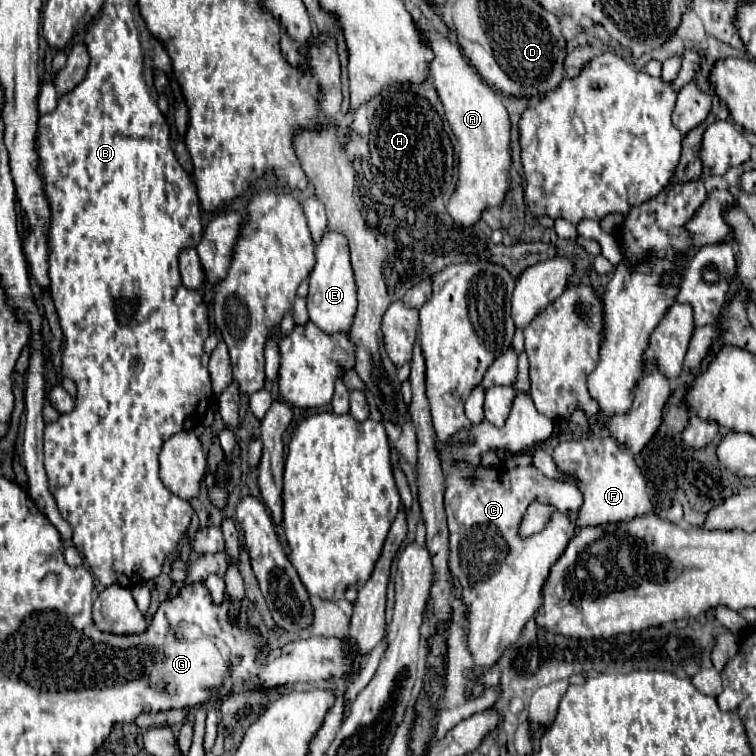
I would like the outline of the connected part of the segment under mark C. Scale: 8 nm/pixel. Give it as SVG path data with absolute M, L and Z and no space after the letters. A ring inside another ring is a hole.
M456 463L446 475L444 505L450 529L450 571L460 583L468 613L468 651L476 665L472 697L476 699L484 693L484 673L498 663L504 649L518 641L526 621L538 611L542 579L574 535L568 511L578 511L582 493L574 485L544 477L534 465L500 473L486 467L472 471L464 463ZM532 499L556 505L556 513L542 533L520 539L518 523Z

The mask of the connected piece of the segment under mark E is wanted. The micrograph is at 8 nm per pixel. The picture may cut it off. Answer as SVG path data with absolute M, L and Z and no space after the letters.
M326 231L322 243L318 243L316 247L316 265L308 281L310 281L310 291L306 297L306 307L308 307L310 321L326 335L346 331L346 327L350 327L350 319L354 317L356 283L354 283L354 273L350 267L350 251L346 247L344 235Z

